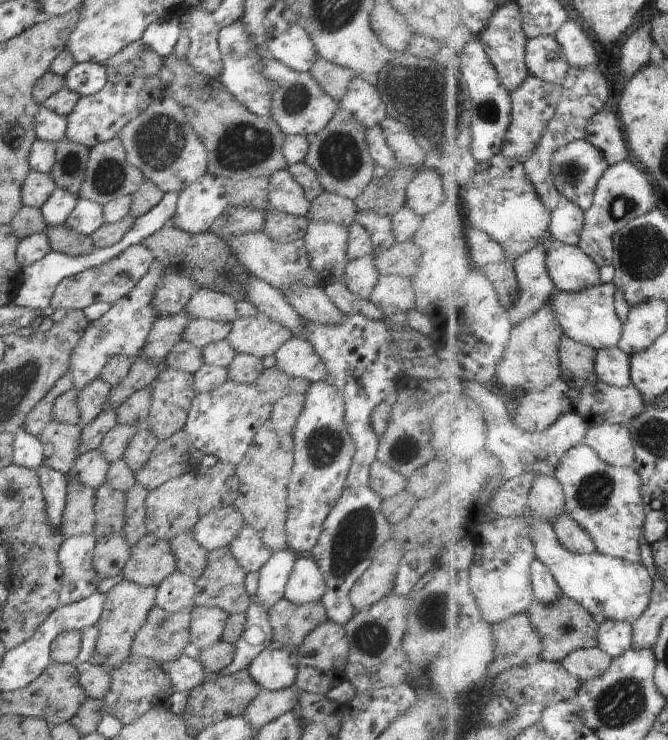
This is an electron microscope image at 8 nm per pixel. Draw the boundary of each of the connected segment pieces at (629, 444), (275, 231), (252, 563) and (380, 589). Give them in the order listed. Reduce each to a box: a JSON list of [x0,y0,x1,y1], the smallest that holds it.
[[585,423,636,467],[263,210,310,244],[229,524,271,573],[349,539,404,612]]

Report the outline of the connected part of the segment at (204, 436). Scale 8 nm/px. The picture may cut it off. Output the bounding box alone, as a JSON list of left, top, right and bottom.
[183,381,271,466]

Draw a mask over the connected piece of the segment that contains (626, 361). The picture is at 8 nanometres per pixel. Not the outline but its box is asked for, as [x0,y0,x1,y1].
[597,346,634,387]

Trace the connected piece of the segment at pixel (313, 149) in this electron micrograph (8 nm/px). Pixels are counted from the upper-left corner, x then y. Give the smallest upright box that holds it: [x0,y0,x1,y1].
[305,105,375,200]

